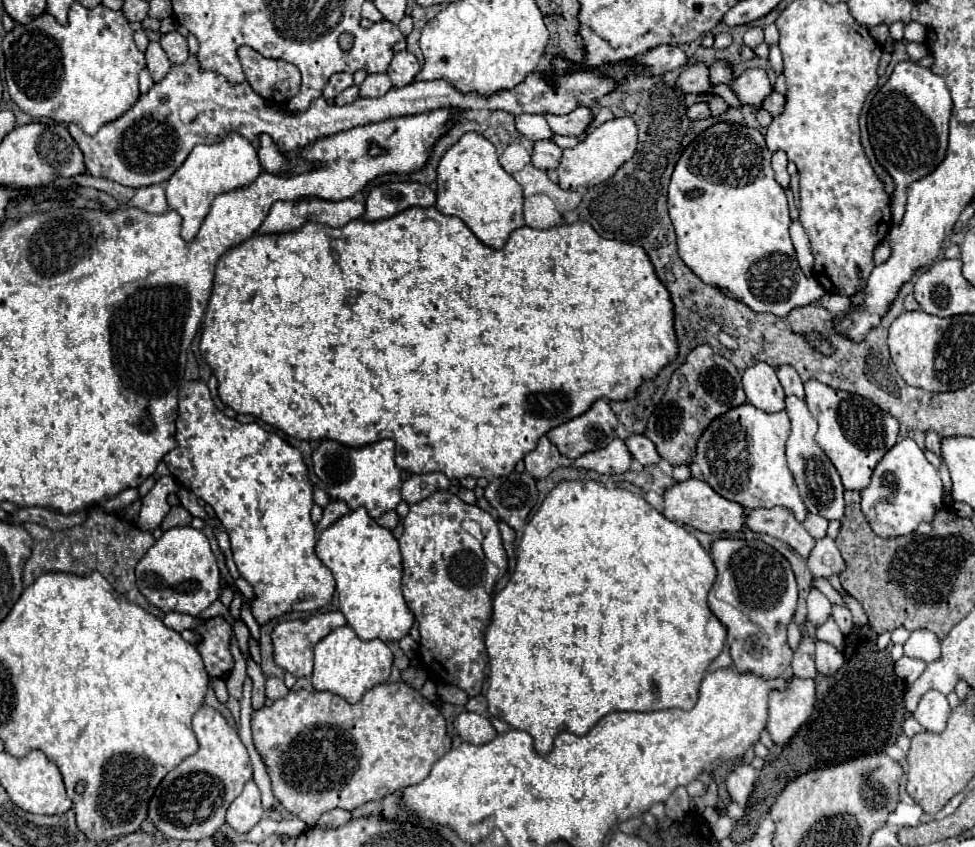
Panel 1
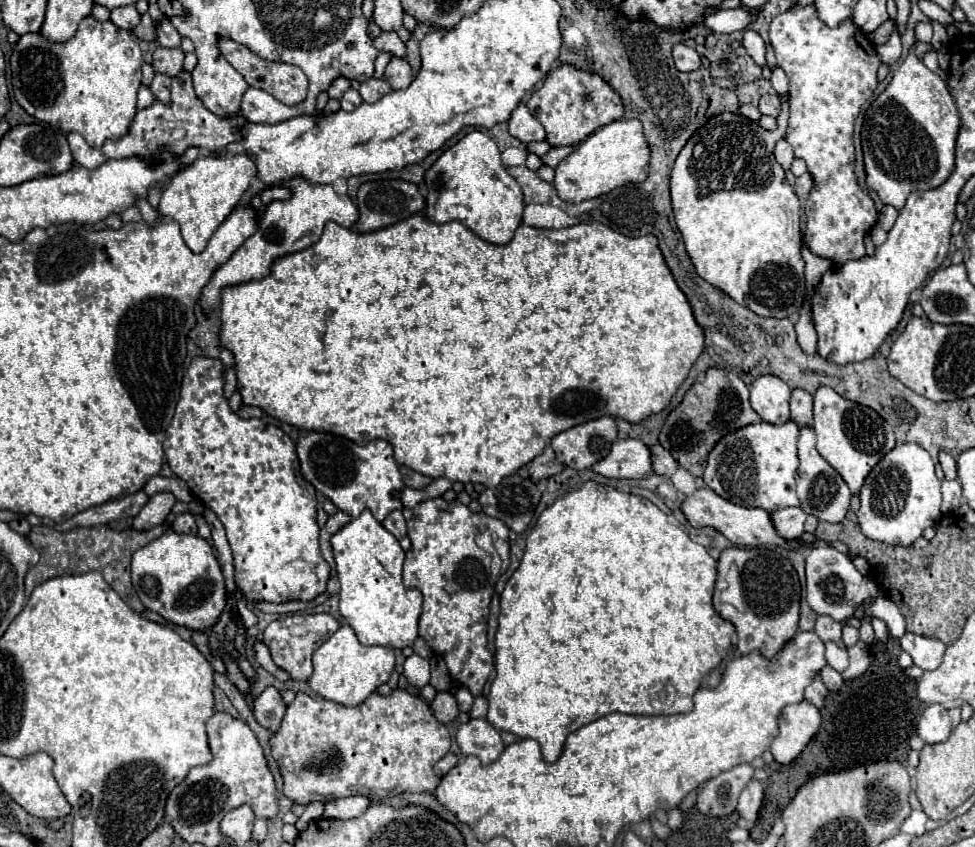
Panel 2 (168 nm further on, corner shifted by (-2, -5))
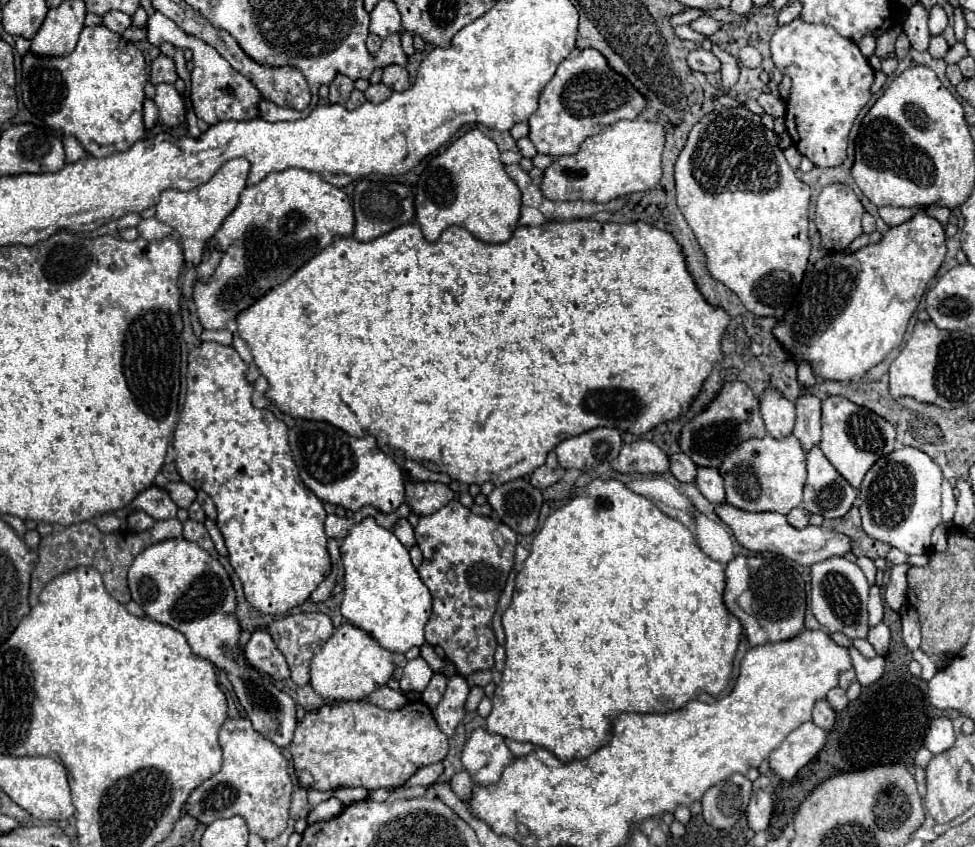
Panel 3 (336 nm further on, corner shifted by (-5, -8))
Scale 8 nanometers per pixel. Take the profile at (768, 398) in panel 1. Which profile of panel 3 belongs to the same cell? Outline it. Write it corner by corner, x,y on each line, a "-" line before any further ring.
776,389
764,391
760,397
760,411
768,433
774,439
784,439
794,429
794,403
784,399

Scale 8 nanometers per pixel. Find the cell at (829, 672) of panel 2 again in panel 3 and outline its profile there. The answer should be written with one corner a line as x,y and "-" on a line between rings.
840,687
832,689
832,691
828,693
828,703
830,703
830,707
832,707
834,711
842,711
842,709
846,709
846,705
848,705
846,691
840,689

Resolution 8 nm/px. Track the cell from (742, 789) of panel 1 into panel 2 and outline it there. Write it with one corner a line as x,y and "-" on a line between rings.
751,780
739,796
739,802
737,802
739,816
745,818
747,822
755,822
759,808
761,808
761,802
763,802
763,782

